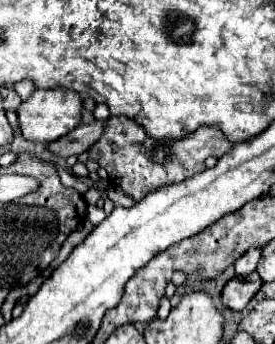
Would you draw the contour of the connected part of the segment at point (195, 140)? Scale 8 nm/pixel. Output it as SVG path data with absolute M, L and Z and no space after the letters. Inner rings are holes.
M109 117L105 133L89 149L89 159L107 169L111 183L119 185L135 201L141 201L141 197L153 193L153 189L161 189L161 185L179 183L201 173L205 169L203 163L209 155L215 155L219 159L231 147L233 143L229 143L229 139L223 137L221 129L215 125L201 125L197 131L185 135L183 139L155 141L145 133L145 129L141 129L141 125L137 125L137 121L131 121L129 117Z

